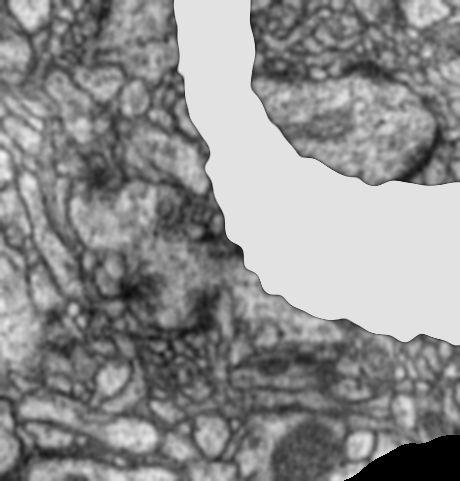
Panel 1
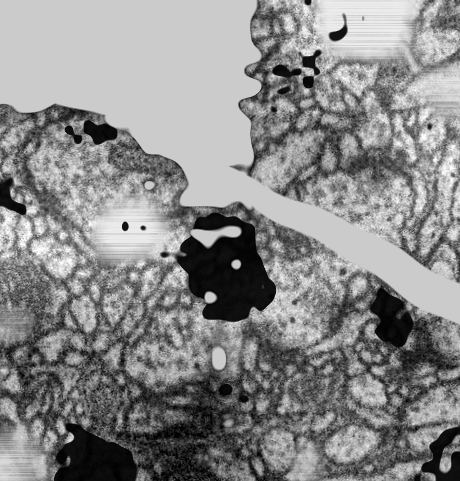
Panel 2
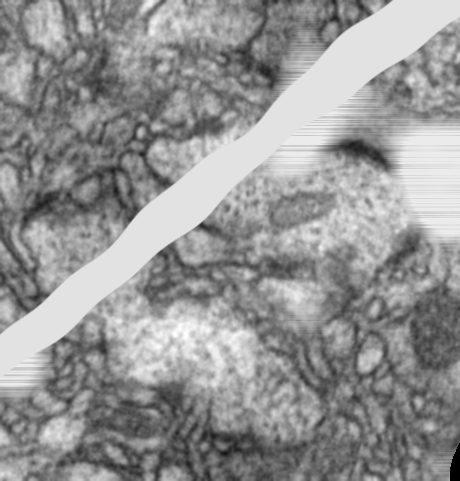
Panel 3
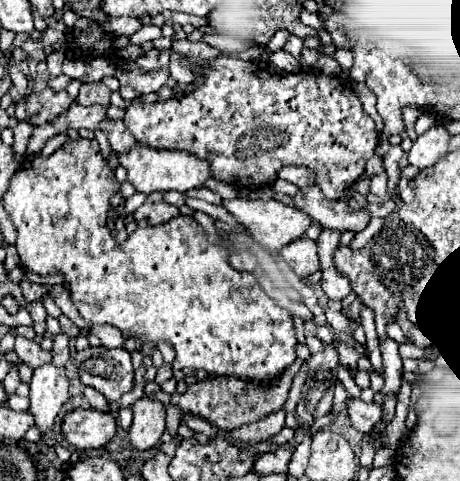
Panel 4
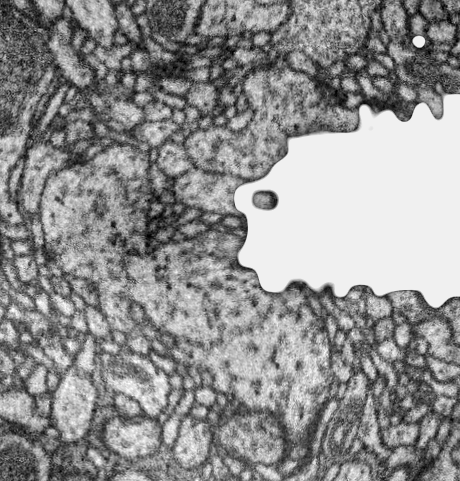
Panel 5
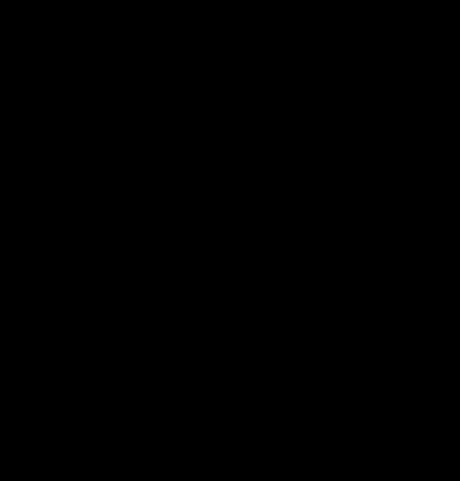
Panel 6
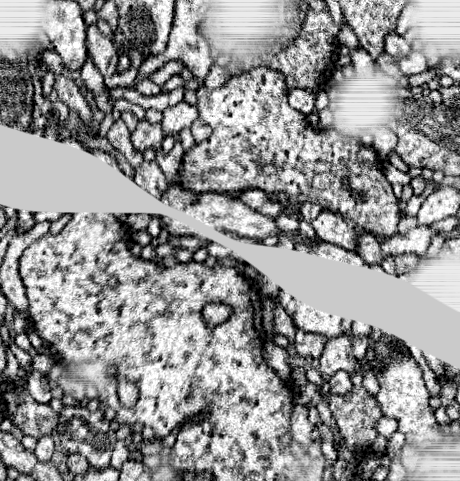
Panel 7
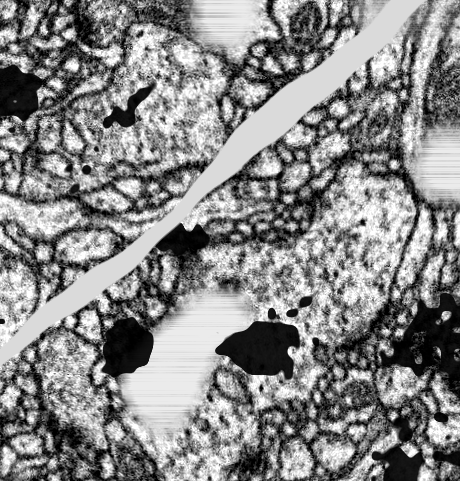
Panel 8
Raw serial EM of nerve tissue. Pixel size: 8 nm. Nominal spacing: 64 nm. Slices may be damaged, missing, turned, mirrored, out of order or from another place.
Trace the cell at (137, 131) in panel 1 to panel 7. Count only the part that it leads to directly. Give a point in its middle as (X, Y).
(209, 213)

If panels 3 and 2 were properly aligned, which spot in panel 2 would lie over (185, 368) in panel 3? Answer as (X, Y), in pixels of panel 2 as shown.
(267, 331)

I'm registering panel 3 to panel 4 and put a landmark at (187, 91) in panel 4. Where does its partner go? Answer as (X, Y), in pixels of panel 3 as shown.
(213, 128)

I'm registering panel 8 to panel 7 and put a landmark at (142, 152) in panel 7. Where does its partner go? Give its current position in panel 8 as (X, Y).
(310, 154)

